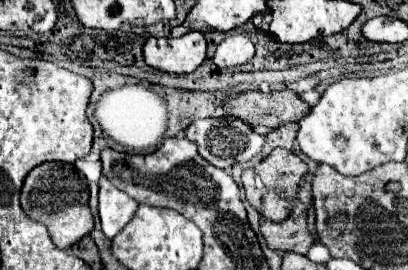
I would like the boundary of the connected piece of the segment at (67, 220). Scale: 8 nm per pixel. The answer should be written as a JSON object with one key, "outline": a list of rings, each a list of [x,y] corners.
{"outline":[[[64,162],[40,164],[38,168],[34,168],[24,180],[20,192],[20,206],[32,220],[48,228],[50,238],[62,250],[68,250],[72,244],[80,242],[94,228],[94,218],[88,208],[86,180],[84,176],[80,176],[80,172],[74,166]]]}

